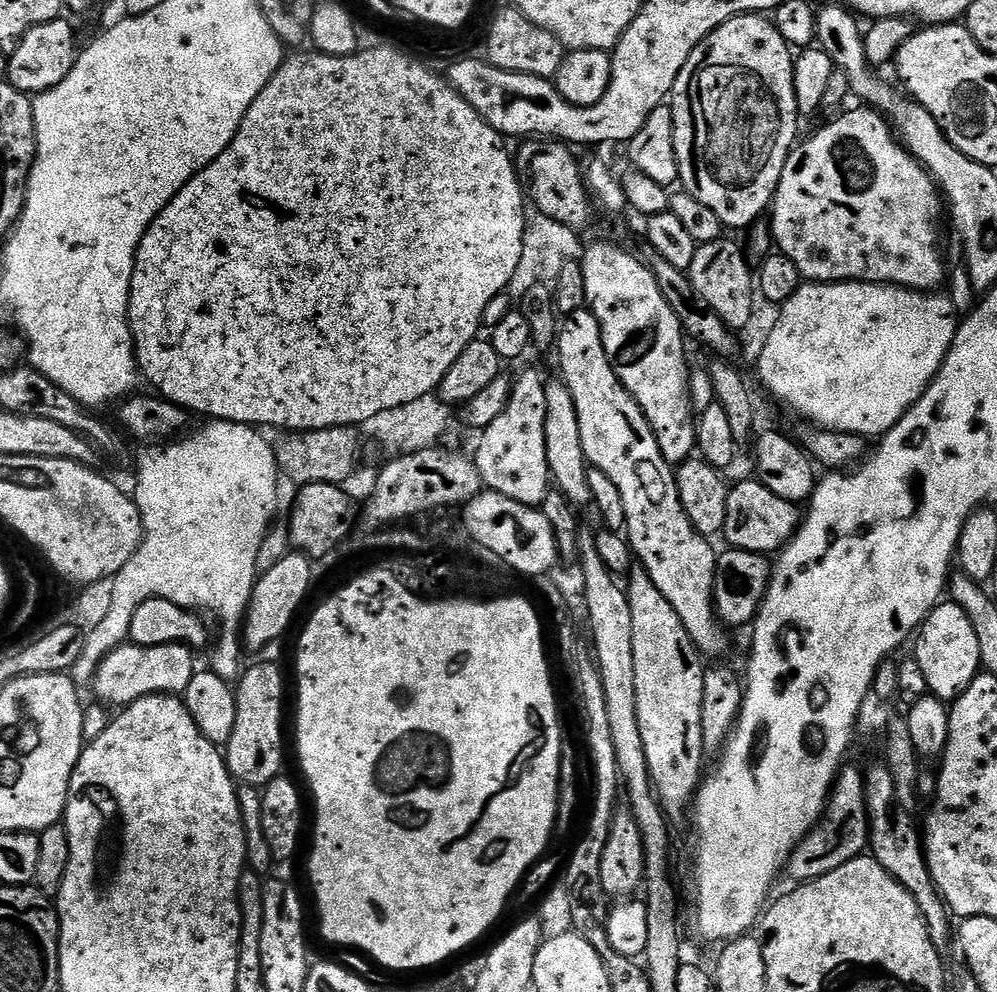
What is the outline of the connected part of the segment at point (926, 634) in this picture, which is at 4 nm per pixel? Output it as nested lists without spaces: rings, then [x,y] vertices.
[[[937,603],[932,613],[920,625],[915,640],[914,657],[918,666],[922,668],[922,674],[925,675],[928,692],[939,700],[951,702],[957,696],[961,696],[981,671],[977,635],[974,634],[966,612],[956,603]]]

